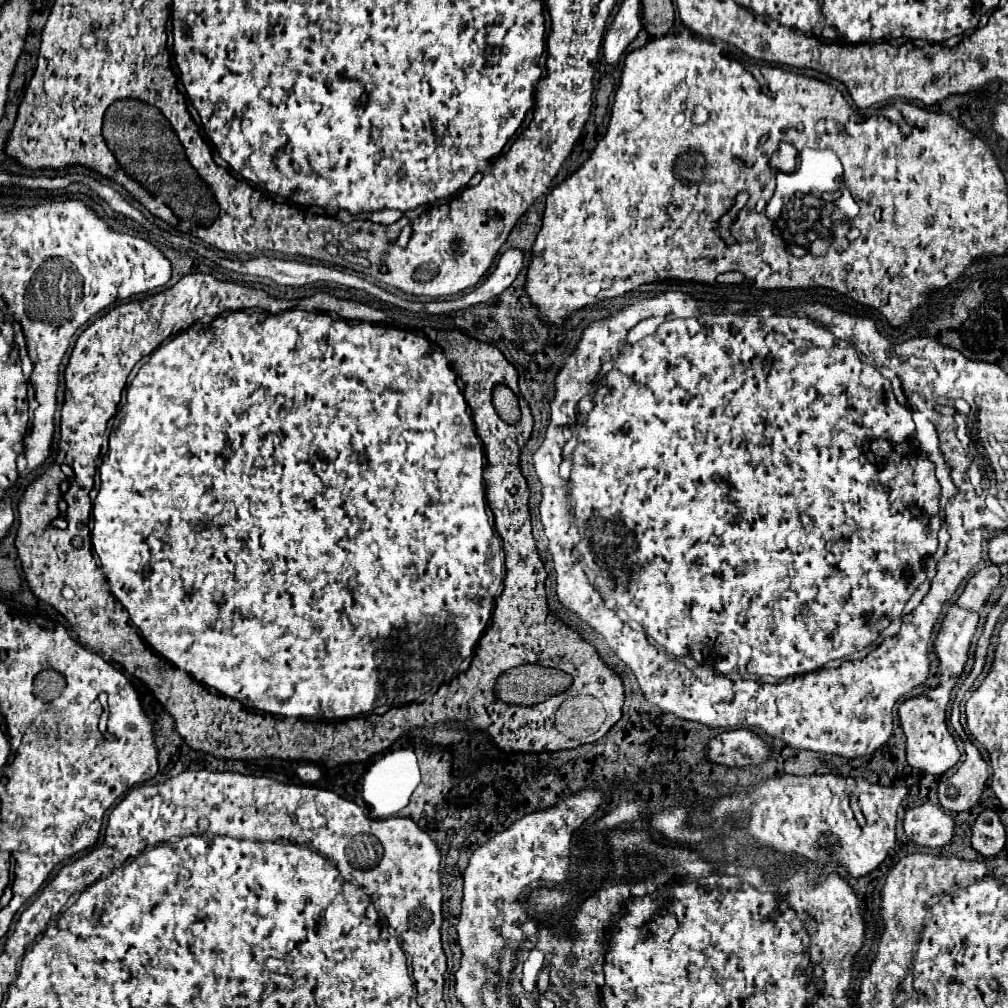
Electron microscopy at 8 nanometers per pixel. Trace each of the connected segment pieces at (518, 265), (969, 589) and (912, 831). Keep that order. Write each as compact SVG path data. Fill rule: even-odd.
M515 248L507 250L507 252L499 258L493 274L489 274L487 280L485 280L481 286L477 286L475 290L463 294L463 296L457 298L457 300L451 300L450 310L448 309L450 302L439 301L438 310L440 308L441 311L438 313L446 314L458 310L465 310L465 308L471 308L471 306L475 306L475 304L483 304L483 302L499 296L503 290L507 290L507 288L513 284L513 280L517 278L517 274L519 274L521 268L523 268L523 252L519 252L519 250L515 250Z
M989 564L985 566L979 574L975 574L967 586L965 586L965 592L959 596L957 604L965 610L971 610L971 612L981 612L985 602L989 600L991 592L999 586L1001 582L1001 572L995 564Z
M933 804L909 808L903 824L909 840L927 848L943 848L955 836L953 816Z

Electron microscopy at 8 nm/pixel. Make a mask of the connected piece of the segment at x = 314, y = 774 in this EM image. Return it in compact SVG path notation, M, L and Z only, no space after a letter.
M311 762L305 763L297 768L297 776L299 776L301 782L305 782L305 784L315 784L315 782L321 778L321 770Z

